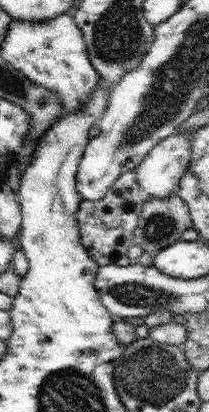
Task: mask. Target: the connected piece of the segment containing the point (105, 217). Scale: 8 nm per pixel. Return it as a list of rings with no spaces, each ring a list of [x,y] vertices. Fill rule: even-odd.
[[[137,167],[123,173],[108,188],[104,197],[97,201],[82,200],[79,204],[77,219],[81,243],[97,265],[132,265],[127,252],[129,247],[135,244],[134,231],[146,202],[145,191],[137,183],[135,174],[137,174]]]

